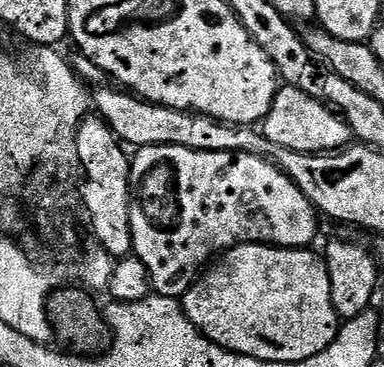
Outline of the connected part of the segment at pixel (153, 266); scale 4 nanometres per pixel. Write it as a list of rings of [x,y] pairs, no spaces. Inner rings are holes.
[[[143,146],[133,155],[130,180],[133,253],[148,268],[153,293],[163,298],[181,300],[215,259],[236,246],[261,244],[283,246],[286,250],[305,250],[315,245],[314,237],[318,234],[320,221],[318,211],[279,166],[255,154],[196,152],[179,146]]]

